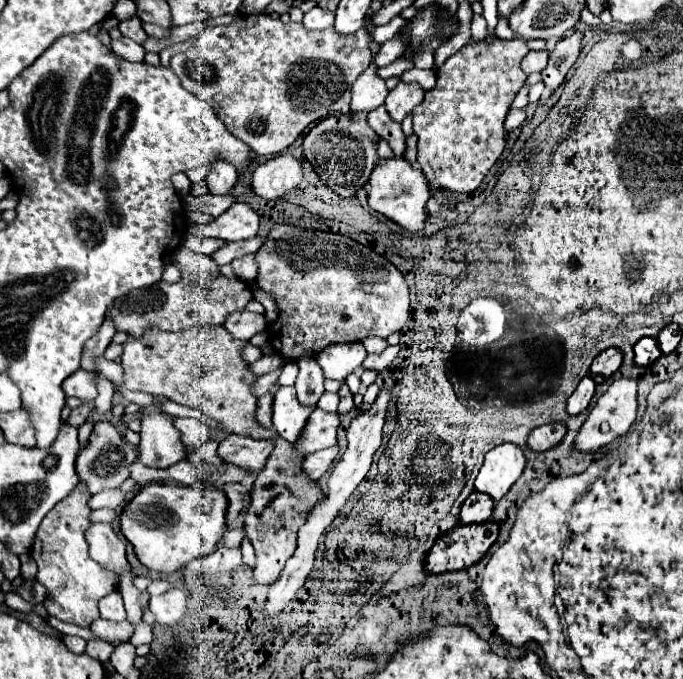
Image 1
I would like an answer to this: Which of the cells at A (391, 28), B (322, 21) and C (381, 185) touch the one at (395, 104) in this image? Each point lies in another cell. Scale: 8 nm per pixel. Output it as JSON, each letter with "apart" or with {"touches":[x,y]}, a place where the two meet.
{"A":"apart","B":"apart","C":"apart"}

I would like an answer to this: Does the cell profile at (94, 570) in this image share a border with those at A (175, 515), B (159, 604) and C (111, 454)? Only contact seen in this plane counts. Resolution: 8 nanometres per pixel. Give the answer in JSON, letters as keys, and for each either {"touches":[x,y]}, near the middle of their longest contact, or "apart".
{"A":"apart","B":"apart","C":{"touches":[85,486]}}

